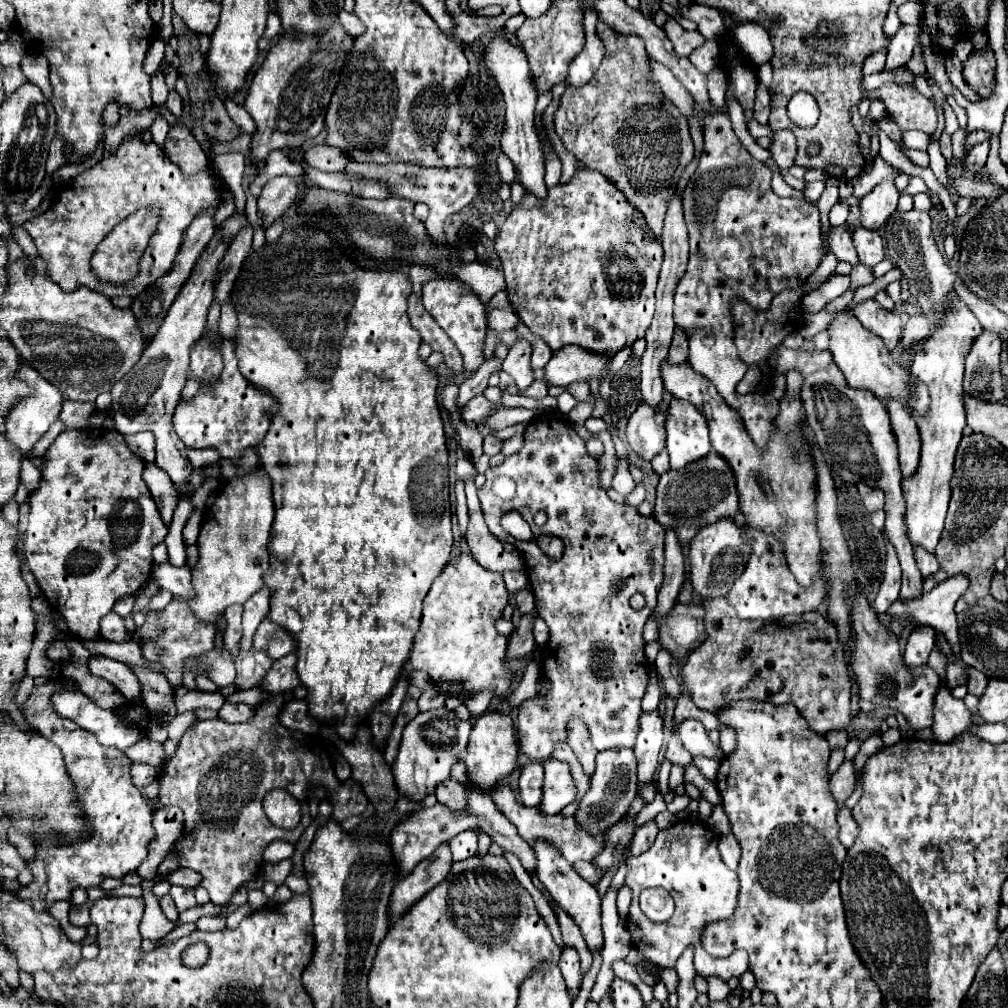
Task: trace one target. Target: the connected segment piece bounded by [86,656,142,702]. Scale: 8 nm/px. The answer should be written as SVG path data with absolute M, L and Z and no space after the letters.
M90 656L86 668L88 668L90 674L112 682L126 696L126 700L132 702L132 700L142 698L138 678L132 674L132 670L124 662L110 660L110 658L104 658L104 656Z

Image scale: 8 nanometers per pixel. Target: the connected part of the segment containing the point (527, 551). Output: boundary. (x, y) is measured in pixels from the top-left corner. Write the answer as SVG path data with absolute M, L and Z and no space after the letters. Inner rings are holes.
M534 420L526 426L524 432L524 448L506 458L498 468L486 470L486 484L478 490L480 506L484 520L490 532L502 540L516 546L516 550L524 556L526 572L530 588L536 596L536 608L540 618L550 628L550 642L542 648L542 670L550 678L550 692L546 696L536 696L522 702L518 710L518 738L520 738L520 752L528 758L546 762L546 776L544 776L544 798L542 798L542 812L544 814L560 814L564 806L576 800L576 782L572 778L570 766L566 762L550 760L554 742L566 738L566 724L570 718L580 718L592 736L594 746L602 750L612 748L632 748L638 736L638 718L642 714L640 702L644 696L644 688L648 682L648 664L644 656L642 644L642 628L648 620L648 614L656 606L656 596L664 580L664 528L656 524L654 518L644 518L638 510L630 506L620 506L608 498L608 494L598 486L598 462L592 458L586 448L584 440L574 432L572 422L568 420ZM498 476L508 476L516 482L516 498L500 500L492 490L492 480ZM508 510L518 510L524 520L530 524L532 534L552 534L560 536L566 544L564 556L558 562L548 560L538 546L532 542L520 542L512 538L508 532L502 530L500 518ZM544 512L546 522L536 524L536 514ZM654 558L654 564L648 562ZM642 592L646 596L646 606L642 610L632 610L630 596Z

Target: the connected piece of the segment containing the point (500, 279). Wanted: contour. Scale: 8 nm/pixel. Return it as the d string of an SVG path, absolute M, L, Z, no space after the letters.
M470 262L470 264L460 264L460 272L458 272L460 280L466 282L472 290L476 290L480 296L480 300L484 304L490 302L490 298L498 292L498 290L506 290L504 286L504 274L502 270L490 268L490 266L482 266L478 262Z

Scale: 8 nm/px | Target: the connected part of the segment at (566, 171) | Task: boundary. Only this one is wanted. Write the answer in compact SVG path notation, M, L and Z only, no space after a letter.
M554 98L552 100L552 102L548 105L547 110L545 110L543 114L543 121L546 125L548 138L550 138L550 141L552 142L552 148L562 164L562 175L560 178L560 183L565 184L568 183L574 175L578 161L574 155L566 150L554 130L553 113L551 112L551 108L558 108L559 104L560 98Z

